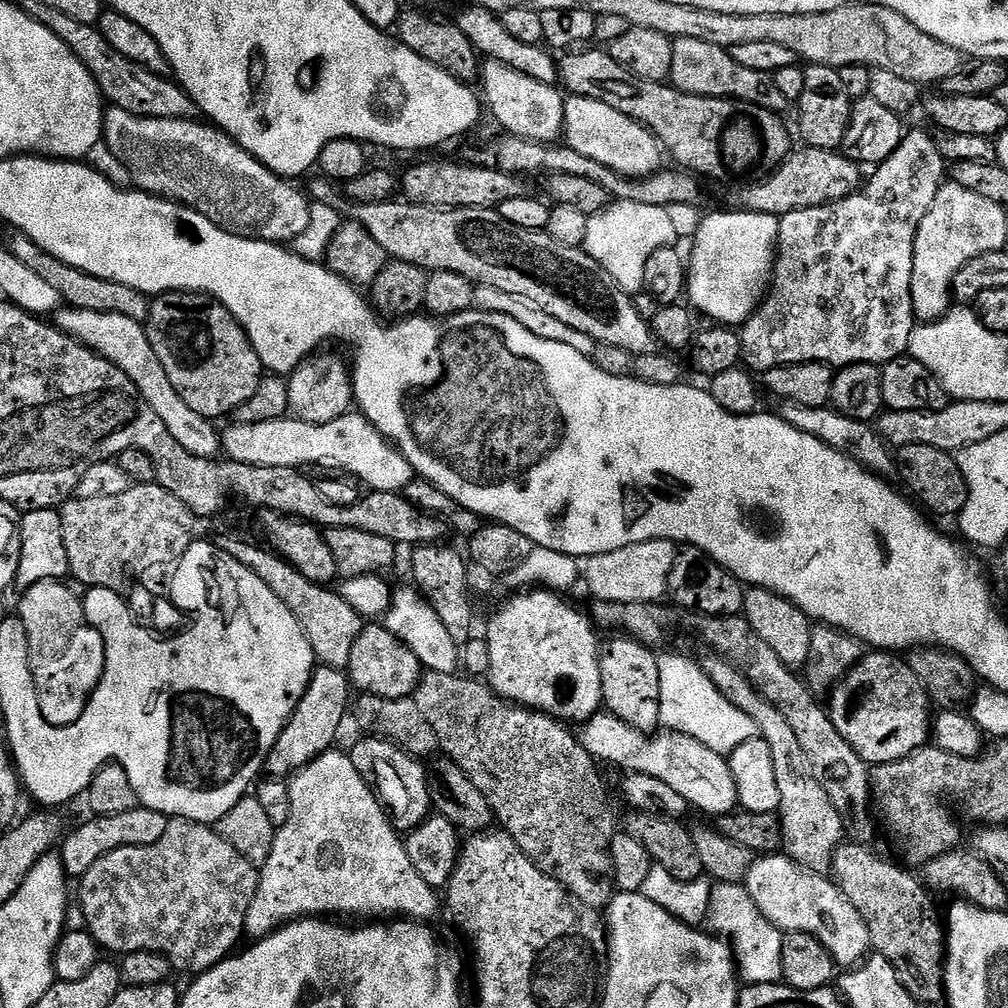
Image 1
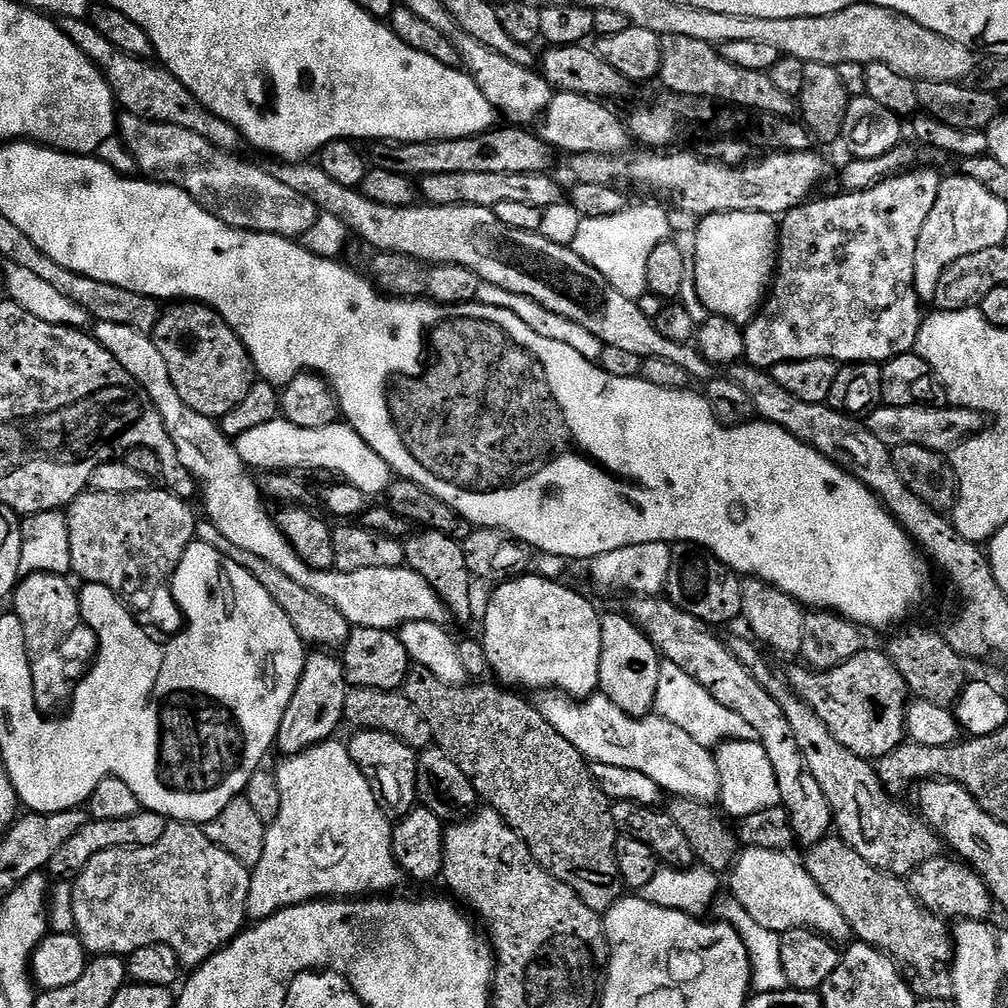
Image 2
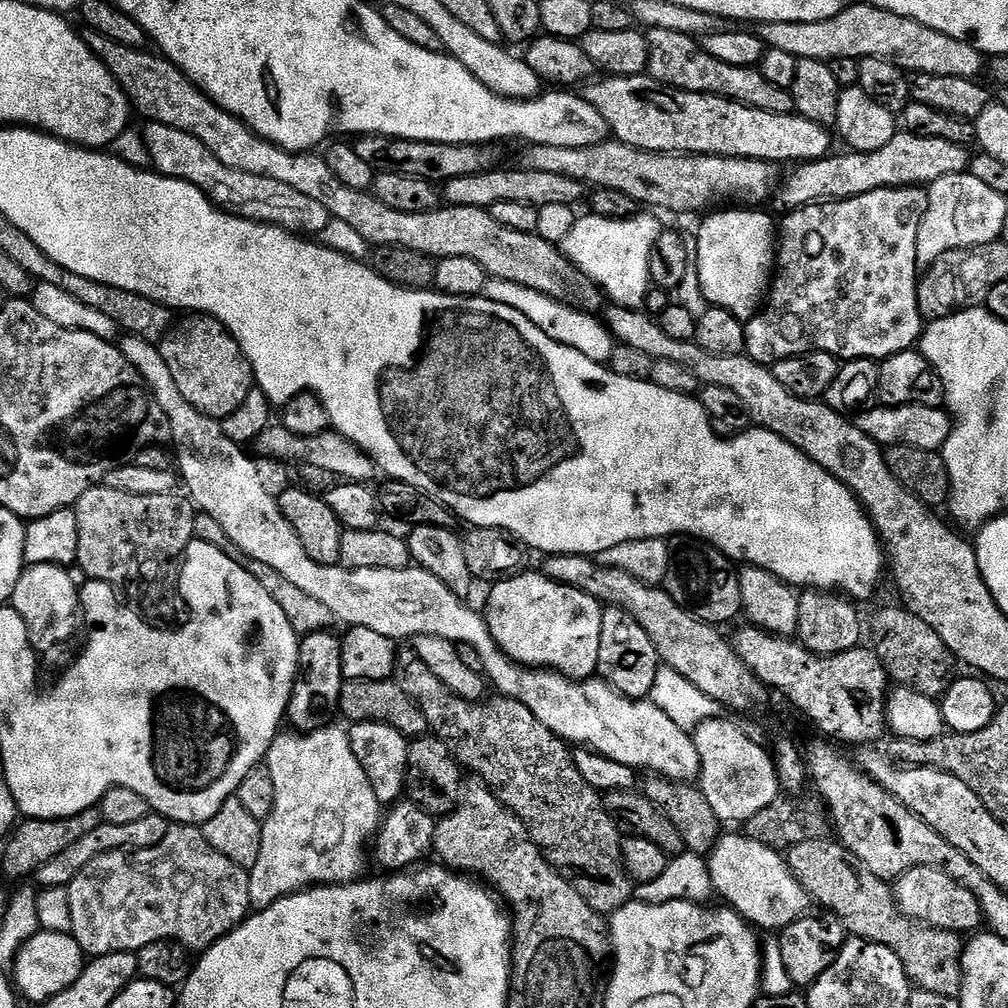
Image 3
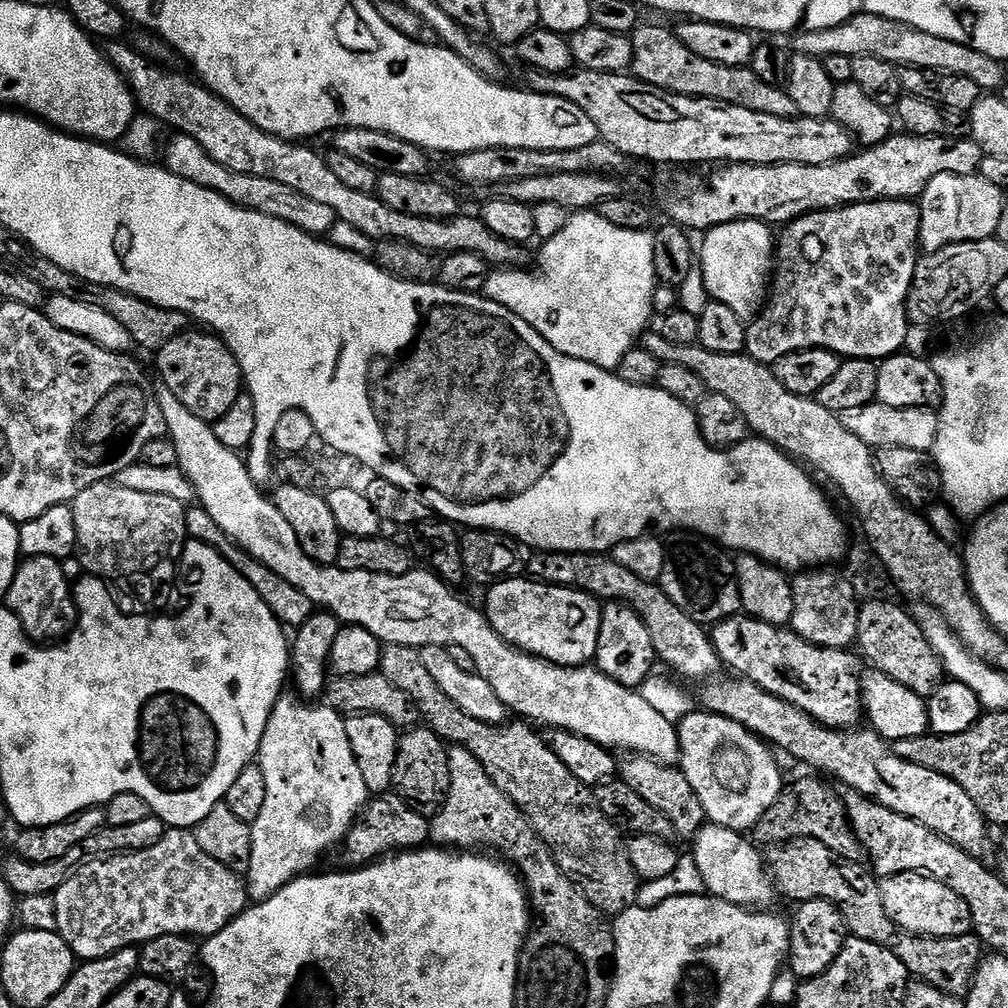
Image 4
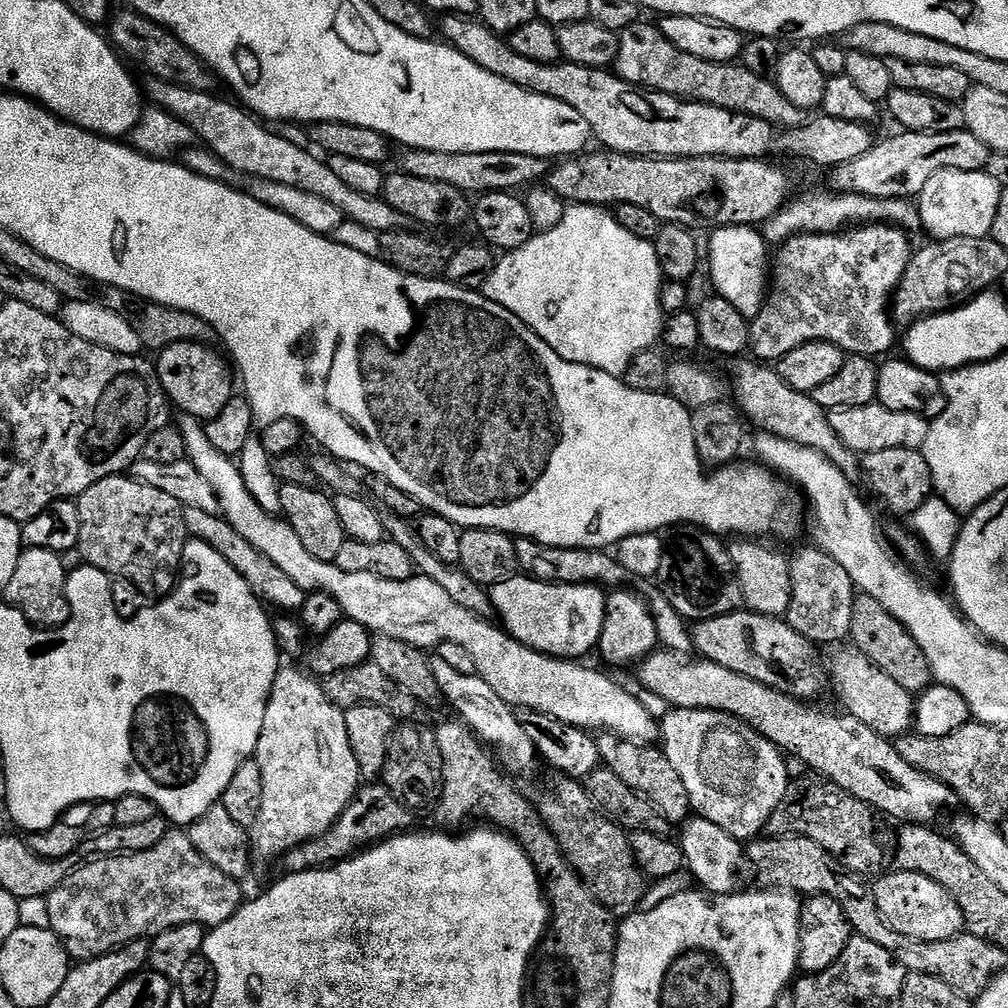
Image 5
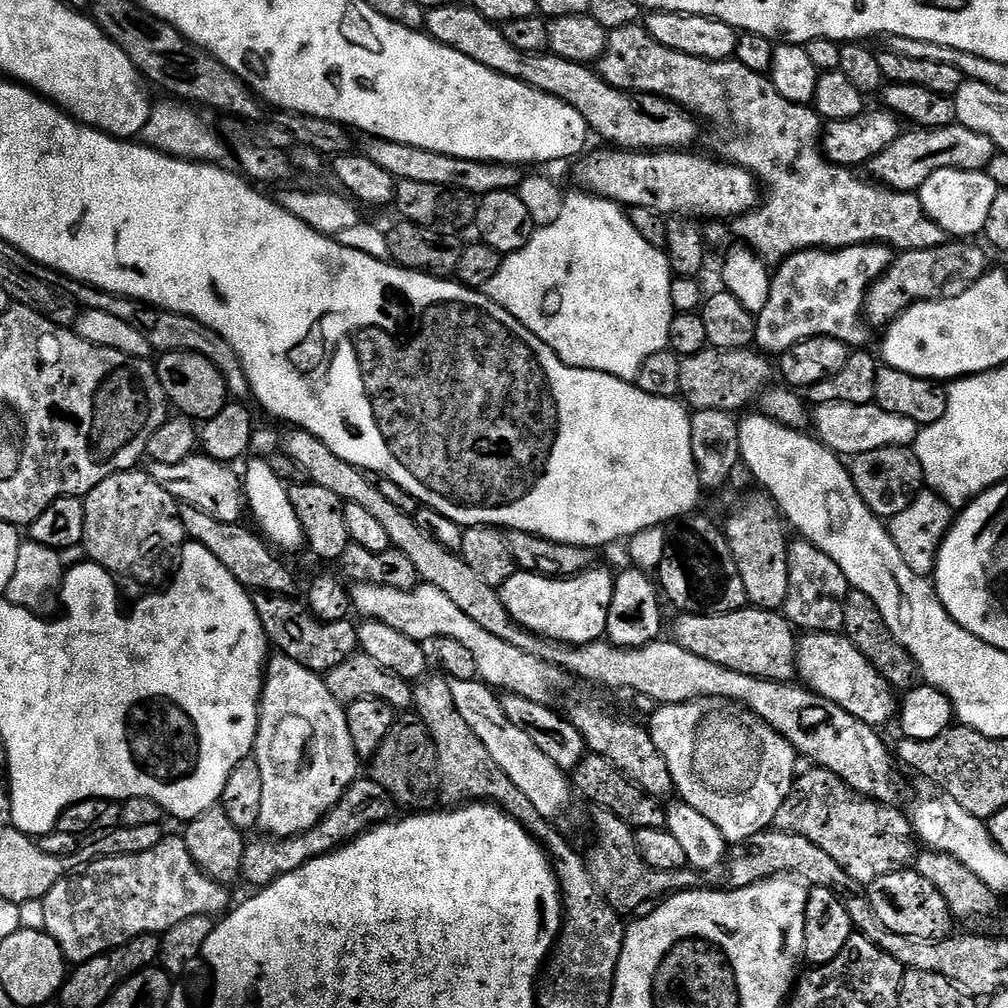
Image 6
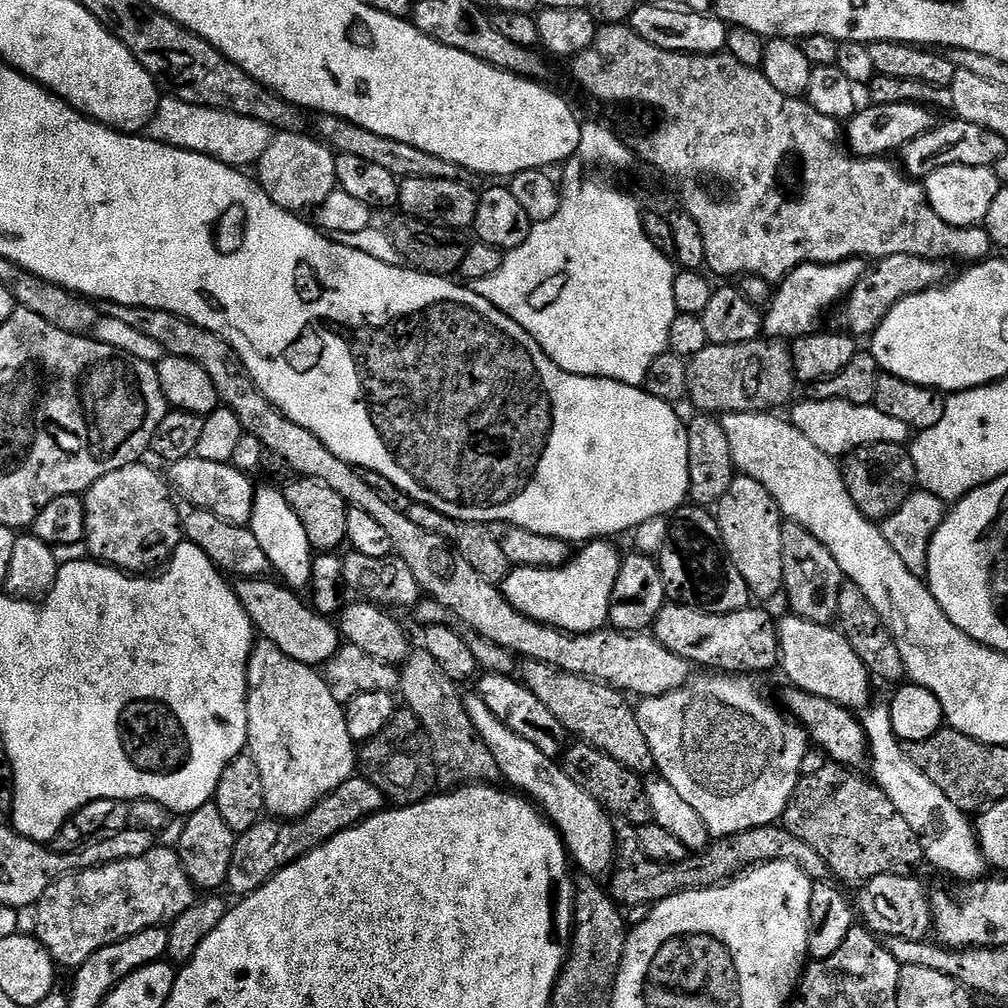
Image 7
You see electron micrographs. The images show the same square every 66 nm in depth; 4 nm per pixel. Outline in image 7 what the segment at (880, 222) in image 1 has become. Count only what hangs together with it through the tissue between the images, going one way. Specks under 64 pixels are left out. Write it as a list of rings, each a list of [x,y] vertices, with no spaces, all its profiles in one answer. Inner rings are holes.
[[[863,259],[843,260],[837,264],[803,264],[793,270],[784,280],[779,281],[780,288],[771,293],[770,303],[766,308],[764,316],[763,335],[768,338],[775,338],[781,342],[791,341],[797,336],[805,335],[817,327],[816,324],[820,320],[820,315],[831,306],[835,305],[848,291],[850,291],[860,280],[862,274],[866,270],[866,264]]]

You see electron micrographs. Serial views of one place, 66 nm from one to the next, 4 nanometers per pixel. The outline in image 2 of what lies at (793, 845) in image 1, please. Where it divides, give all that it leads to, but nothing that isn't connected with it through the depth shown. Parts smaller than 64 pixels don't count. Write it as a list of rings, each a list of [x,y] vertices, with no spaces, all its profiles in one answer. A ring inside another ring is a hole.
[[[629,595],[627,600],[627,615],[650,637],[661,657],[667,663],[686,670],[686,674],[690,674],[690,678],[694,678],[698,686],[710,690],[710,695],[718,698],[722,706],[734,710],[734,714],[746,719],[752,730],[761,735],[759,743],[770,758],[770,766],[774,766],[780,804],[787,808],[788,817],[792,819],[793,837],[799,843],[801,840],[804,846],[811,846],[825,839],[834,828],[830,802],[826,802],[826,794],[822,794],[818,778],[810,774],[810,766],[806,766],[806,758],[802,758],[802,749],[794,739],[794,729],[790,727],[790,722],[786,722],[786,714],[782,714],[782,706],[778,706],[778,702],[774,702],[774,698],[766,694],[758,678],[754,678],[754,674],[750,674],[750,670],[746,670],[746,666],[742,666],[742,662],[734,658],[731,647],[727,643],[723,644],[712,633],[715,631],[709,625],[686,614],[667,598]]]

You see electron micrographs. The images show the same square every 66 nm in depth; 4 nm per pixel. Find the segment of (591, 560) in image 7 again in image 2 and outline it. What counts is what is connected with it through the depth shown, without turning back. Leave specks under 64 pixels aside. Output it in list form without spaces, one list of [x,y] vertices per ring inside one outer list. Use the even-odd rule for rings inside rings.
[[[525,574],[518,576],[514,580],[506,580],[495,585],[496,593],[488,600],[488,605],[484,608],[484,636],[482,643],[486,650],[488,667],[494,673],[495,679],[508,686],[521,684],[524,688],[531,690],[559,690],[565,696],[573,698],[587,698],[597,691],[600,687],[600,655],[602,654],[602,630],[600,629],[601,613],[596,613],[596,608],[580,592],[575,592],[572,588],[567,588],[560,580],[547,580],[545,576],[535,574]]]

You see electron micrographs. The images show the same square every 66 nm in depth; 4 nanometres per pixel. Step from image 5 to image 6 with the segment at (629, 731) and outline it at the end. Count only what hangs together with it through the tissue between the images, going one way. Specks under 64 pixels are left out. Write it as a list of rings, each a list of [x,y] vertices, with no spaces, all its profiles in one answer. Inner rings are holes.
[[[420,582],[415,588],[403,592],[373,584],[356,584],[351,593],[353,609],[357,613],[360,611],[361,617],[386,622],[386,626],[394,626],[394,630],[402,630],[402,634],[421,642],[430,638],[455,638],[462,642],[478,665],[477,677],[493,690],[530,698],[530,702],[548,704],[548,692],[560,692],[570,683],[567,672],[542,662],[540,658],[533,658],[516,646],[510,646],[510,642],[502,642],[502,638],[494,638],[494,634],[482,630],[482,626],[462,614],[462,610],[458,610],[458,606],[446,598],[438,586]]]

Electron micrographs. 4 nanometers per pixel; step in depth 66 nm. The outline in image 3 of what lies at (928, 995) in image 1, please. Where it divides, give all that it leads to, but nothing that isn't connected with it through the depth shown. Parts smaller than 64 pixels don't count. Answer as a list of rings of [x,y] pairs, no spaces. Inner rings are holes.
[[[832,838],[807,840],[788,849],[788,869],[798,878],[809,897],[821,904],[821,909],[839,918],[845,929],[857,940],[869,940],[886,946],[898,954],[909,981],[916,988],[930,990],[957,999],[964,981],[965,937],[958,932],[943,932],[930,928],[900,913],[893,885],[879,880],[863,864],[857,862],[843,844]]]

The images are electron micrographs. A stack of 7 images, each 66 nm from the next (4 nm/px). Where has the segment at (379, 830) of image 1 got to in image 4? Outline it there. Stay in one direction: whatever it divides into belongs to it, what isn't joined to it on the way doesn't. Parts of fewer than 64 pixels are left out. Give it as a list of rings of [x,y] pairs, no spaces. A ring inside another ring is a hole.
[[[281,695],[270,714],[266,734],[260,743],[258,763],[266,777],[266,803],[262,814],[252,825],[252,853],[250,870],[246,874],[248,899],[252,902],[269,900],[292,880],[309,875],[312,868],[332,847],[343,845],[356,817],[363,813],[370,793],[358,770],[354,750],[350,750],[350,738],[346,738],[345,717],[327,706],[305,702],[295,695]]]

